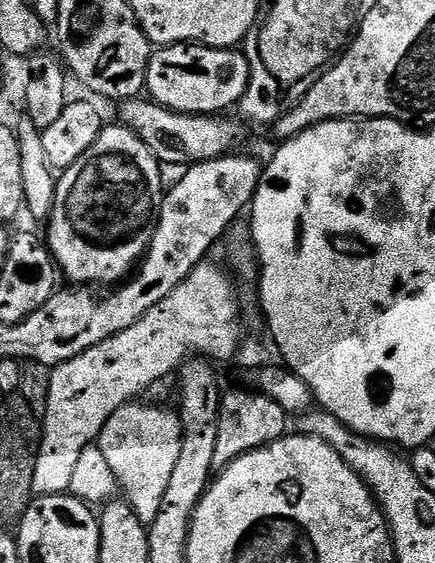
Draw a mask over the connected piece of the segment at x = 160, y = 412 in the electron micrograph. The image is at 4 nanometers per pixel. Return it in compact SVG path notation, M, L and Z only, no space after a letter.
M140 403L123 404L114 410L106 426L102 426L98 443L110 470L114 470L123 499L147 526L154 522L158 509L162 507L170 473L178 463L178 454L182 451L182 426L179 415L173 409L171 412L168 408Z

